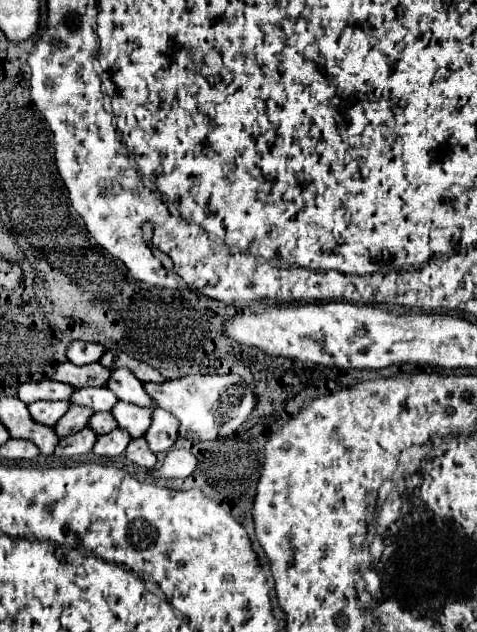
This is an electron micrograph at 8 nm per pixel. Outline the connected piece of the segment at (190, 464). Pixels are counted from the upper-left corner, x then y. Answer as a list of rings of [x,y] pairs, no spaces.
[[[167,453],[163,467],[159,469],[159,477],[169,479],[187,479],[197,469],[197,459],[191,453]]]

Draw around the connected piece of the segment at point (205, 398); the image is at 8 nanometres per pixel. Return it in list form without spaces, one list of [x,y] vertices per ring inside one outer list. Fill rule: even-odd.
[[[185,375],[165,383],[145,383],[145,391],[157,407],[181,421],[179,435],[195,443],[233,435],[255,407],[255,393],[239,375]]]

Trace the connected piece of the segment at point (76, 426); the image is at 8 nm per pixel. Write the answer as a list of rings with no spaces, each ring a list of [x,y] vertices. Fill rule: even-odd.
[[[71,405],[69,411],[59,419],[59,423],[55,425],[55,431],[59,437],[67,437],[71,433],[77,433],[81,429],[87,427],[89,419],[91,419],[93,411],[89,407],[81,407],[81,405]]]

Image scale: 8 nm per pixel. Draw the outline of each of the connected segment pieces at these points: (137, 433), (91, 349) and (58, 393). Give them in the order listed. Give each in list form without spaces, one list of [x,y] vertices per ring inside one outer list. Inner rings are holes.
[[[119,401],[115,407],[113,407],[113,417],[117,419],[119,427],[129,431],[129,435],[135,439],[135,437],[143,437],[147,427],[151,425],[151,409],[145,409],[145,407],[139,407],[139,405],[133,405],[133,403],[127,403],[127,401]]]
[[[73,341],[71,347],[67,349],[67,359],[75,365],[89,365],[97,363],[107,349],[99,343],[89,343],[89,341]]]
[[[45,379],[41,383],[23,383],[19,385],[19,391],[17,391],[17,397],[23,401],[23,403],[33,403],[33,401],[69,401],[71,395],[73,395],[75,387],[67,385],[67,383],[59,383],[59,381],[53,381],[53,379]]]

